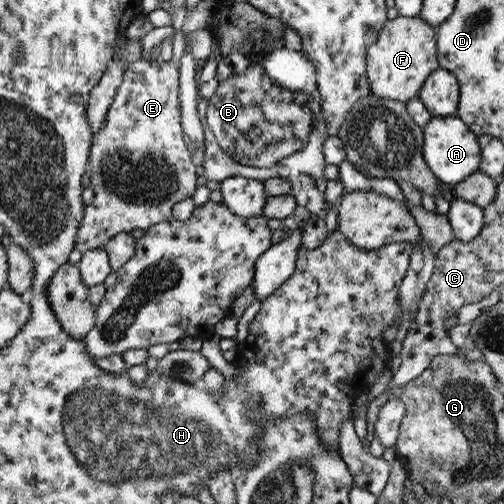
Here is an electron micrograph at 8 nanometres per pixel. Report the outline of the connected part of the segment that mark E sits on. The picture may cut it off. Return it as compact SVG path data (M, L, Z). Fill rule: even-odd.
M144 58L138 59L136 62L131 62L123 70L123 79L116 90L116 94L104 121L104 126L94 133L94 140L92 150L90 151L90 184L92 190L94 190L94 200L92 200L92 206L86 206L85 216L82 219L82 226L78 229L78 242L75 246L81 253L91 251L94 249L104 249L106 244L109 243L114 236L121 235L122 233L130 233L136 229L142 229L143 231L153 227L156 224L162 222L168 222L173 219L173 208L182 200L191 199L196 190L196 168L192 162L192 154L184 142L184 132L180 126L180 68L178 62L172 62L171 60L163 61L158 58L153 60L146 60Z

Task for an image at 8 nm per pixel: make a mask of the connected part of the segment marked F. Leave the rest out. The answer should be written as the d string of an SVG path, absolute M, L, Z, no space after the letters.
M419 16L388 20L377 41L367 48L366 76L371 94L404 103L417 98L425 80L440 68L436 46L436 29Z

